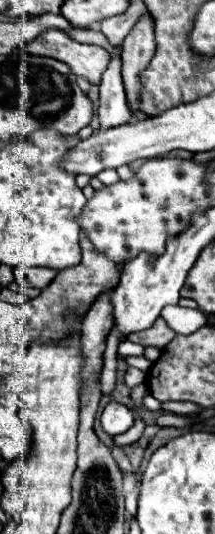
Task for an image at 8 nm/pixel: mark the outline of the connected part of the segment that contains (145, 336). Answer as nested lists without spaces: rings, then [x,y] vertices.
[[[159,317],[159,319],[155,321],[155,325],[151,325],[149,329],[145,329],[145,331],[141,331],[141,333],[131,333],[127,339],[129,339],[129,341],[135,341],[135,343],[141,343],[143,347],[155,345],[155,347],[163,349],[173,337],[175,337],[175,331],[165,323],[163,317]]]

